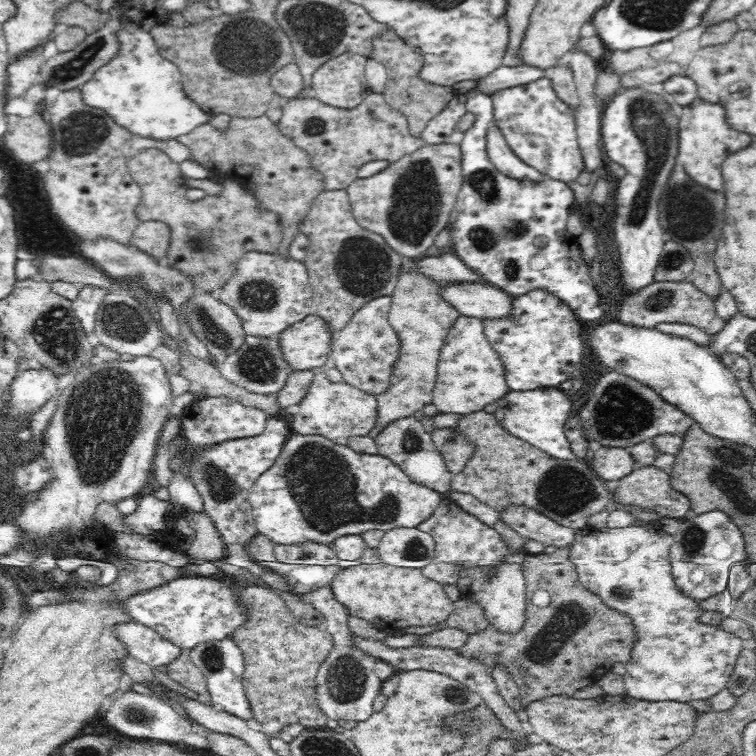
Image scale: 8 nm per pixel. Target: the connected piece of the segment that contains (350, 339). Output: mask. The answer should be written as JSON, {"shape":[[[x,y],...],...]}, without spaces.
{"shape":[[[380,296],[369,300],[352,316],[352,320],[343,329],[334,334],[334,344],[331,348],[334,366],[342,373],[343,382],[375,396],[382,394],[388,388],[400,352],[399,336],[388,321],[391,300],[391,296]]]}

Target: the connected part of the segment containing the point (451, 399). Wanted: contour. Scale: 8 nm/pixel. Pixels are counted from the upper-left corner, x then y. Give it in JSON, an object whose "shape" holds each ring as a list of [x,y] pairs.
{"shape":[[[461,315],[448,330],[440,350],[432,403],[439,413],[471,415],[507,395],[508,391],[503,361],[491,347],[482,320]]]}

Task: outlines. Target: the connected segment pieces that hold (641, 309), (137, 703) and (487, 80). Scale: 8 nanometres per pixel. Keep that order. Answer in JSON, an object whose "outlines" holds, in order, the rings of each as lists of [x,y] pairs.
{"outlines":[[[[686,280],[654,281],[637,293],[632,293],[620,308],[620,323],[646,328],[655,328],[660,323],[678,323],[696,326],[709,335],[714,335],[720,332],[727,322],[717,316],[714,299],[698,290],[690,280]]],[[[126,692],[124,696],[116,698],[112,708],[102,712],[106,724],[110,728],[114,728],[116,732],[124,734],[124,736],[132,736],[132,738],[154,738],[154,741],[163,741],[164,743],[187,744],[193,748],[200,748],[207,750],[209,748],[209,742],[207,738],[198,736],[194,730],[192,730],[192,723],[187,717],[184,717],[180,712],[172,706],[172,704],[165,702],[158,702],[154,698],[144,696],[137,692]]],[[[520,64],[518,66],[500,66],[476,81],[476,89],[481,93],[492,96],[500,89],[512,88],[516,85],[528,84],[544,78],[548,75],[547,71],[532,65]]]]}

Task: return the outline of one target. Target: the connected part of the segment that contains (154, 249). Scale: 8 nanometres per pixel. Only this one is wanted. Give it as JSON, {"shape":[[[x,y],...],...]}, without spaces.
{"shape":[[[162,221],[141,222],[134,229],[130,244],[158,260],[166,260],[170,246],[170,228]]]}

